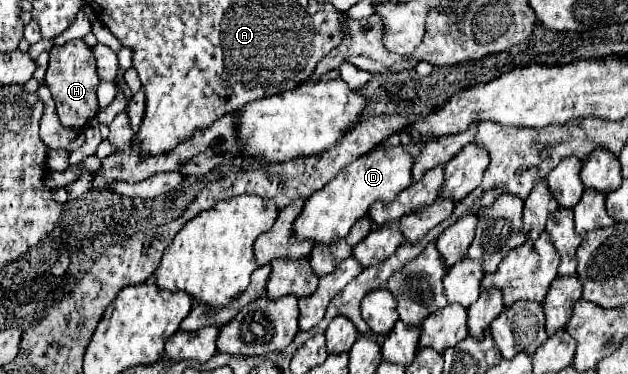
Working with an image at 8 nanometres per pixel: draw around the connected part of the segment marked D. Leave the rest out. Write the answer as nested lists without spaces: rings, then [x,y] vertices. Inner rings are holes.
[[[379,145],[363,157],[357,157],[353,163],[343,167],[333,181],[307,199],[295,221],[295,237],[299,241],[309,239],[315,243],[335,243],[347,237],[353,223],[361,219],[377,199],[393,201],[393,197],[411,185],[411,169],[413,161],[403,145]]]

